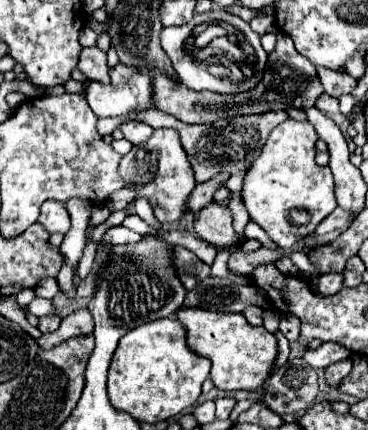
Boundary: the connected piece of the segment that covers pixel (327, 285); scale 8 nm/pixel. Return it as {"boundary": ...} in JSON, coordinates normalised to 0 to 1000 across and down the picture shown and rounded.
{"boundary":[[[894,635],[894,640],[878,640],[867,649],[845,649],[845,663],[878,681],[878,686],[894,686],[894,681],[910,681],[932,667],[932,640],[921,635]]]}

